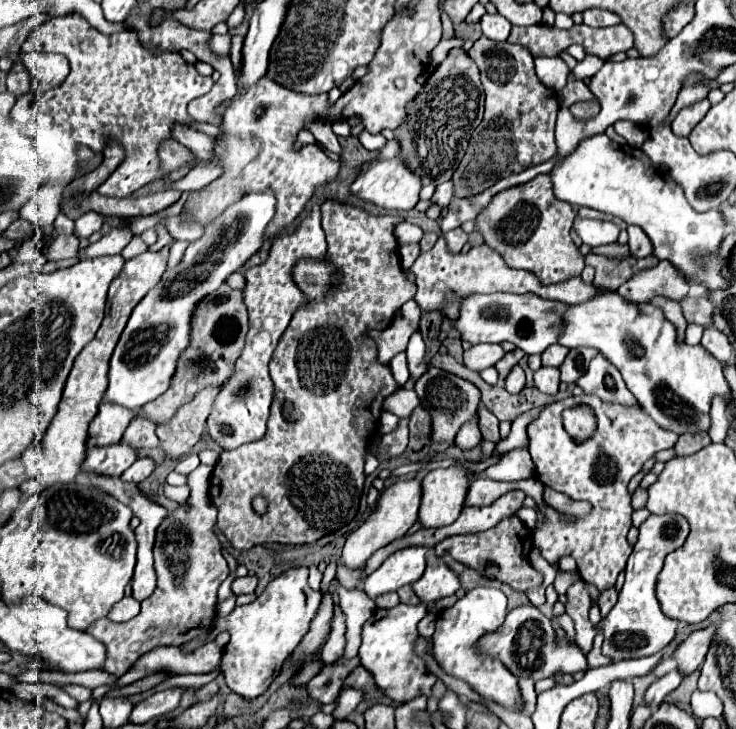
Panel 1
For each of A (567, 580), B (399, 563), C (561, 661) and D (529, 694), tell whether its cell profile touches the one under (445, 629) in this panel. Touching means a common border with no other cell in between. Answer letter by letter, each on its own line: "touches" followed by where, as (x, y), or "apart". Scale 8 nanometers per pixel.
A: apart
B: apart
C: touches (489, 654)
D: touches (521, 694)

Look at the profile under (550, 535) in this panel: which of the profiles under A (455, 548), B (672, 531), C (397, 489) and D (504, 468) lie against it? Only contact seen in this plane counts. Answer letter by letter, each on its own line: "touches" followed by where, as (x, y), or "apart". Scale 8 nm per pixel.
A: touches (532, 537)
B: touches (628, 557)
C: apart
D: touches (532, 461)

